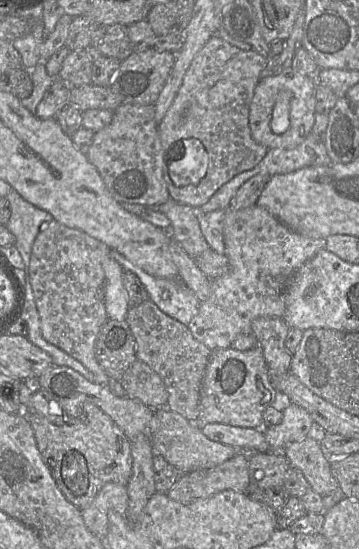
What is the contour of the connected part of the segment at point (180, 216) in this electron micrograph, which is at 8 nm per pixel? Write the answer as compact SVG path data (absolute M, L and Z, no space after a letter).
M170 198L158 205L158 211L165 214L171 222L171 238L177 241L192 259L210 248L202 235L195 208Z

